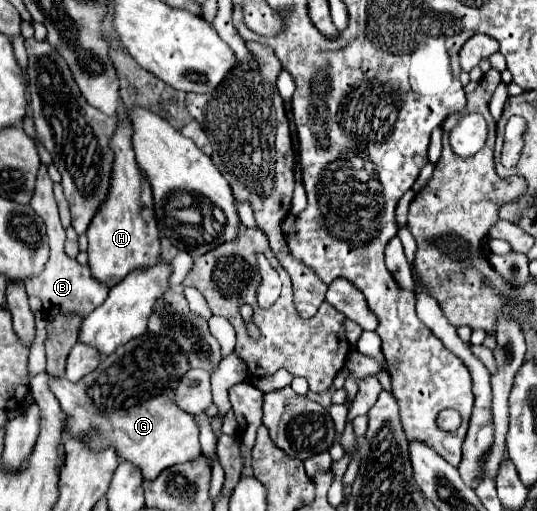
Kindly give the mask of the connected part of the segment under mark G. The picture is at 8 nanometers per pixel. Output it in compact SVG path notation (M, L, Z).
M143 333L129 343L121 345L111 353L111 357L105 357L97 369L77 383L71 383L61 377L49 375L49 389L61 403L63 411L69 415L67 433L79 435L87 439L87 443L93 449L103 449L107 445L113 445L121 459L131 461L143 471L145 479L155 479L163 469L181 463L181 461L195 461L201 455L199 445L199 425L195 421L195 415L183 411L175 403L175 389L179 385L179 379L189 371L189 359L179 349L179 345L163 333Z

